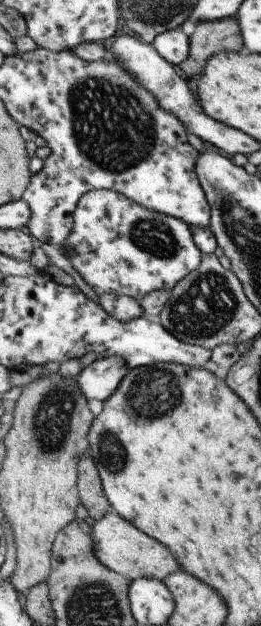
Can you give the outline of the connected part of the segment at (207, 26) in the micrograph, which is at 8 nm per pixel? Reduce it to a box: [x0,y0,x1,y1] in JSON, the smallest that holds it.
[177,17,244,77]

